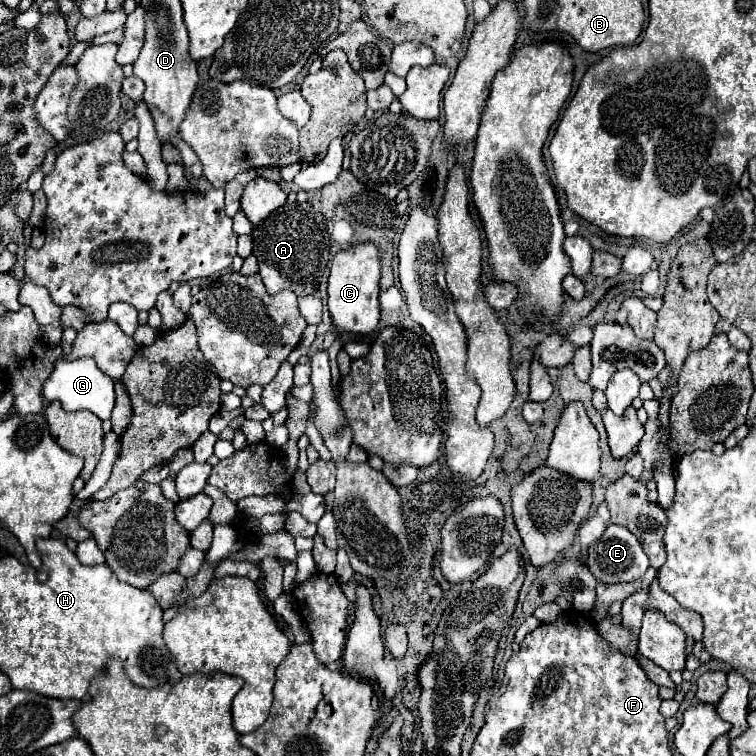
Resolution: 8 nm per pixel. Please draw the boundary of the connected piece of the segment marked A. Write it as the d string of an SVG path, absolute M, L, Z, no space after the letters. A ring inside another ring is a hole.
M287 202L285 206L275 210L271 216L267 216L259 226L253 228L253 256L259 262L259 274L271 296L281 290L293 290L297 296L311 294L319 286L321 276L329 262L329 234L325 230L323 216L313 210L311 202L303 202L303 204Z

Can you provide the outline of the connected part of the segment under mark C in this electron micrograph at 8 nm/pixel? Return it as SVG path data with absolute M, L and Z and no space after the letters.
M373 242L355 244L335 254L329 276L329 312L337 334L365 338L379 326L379 250Z

